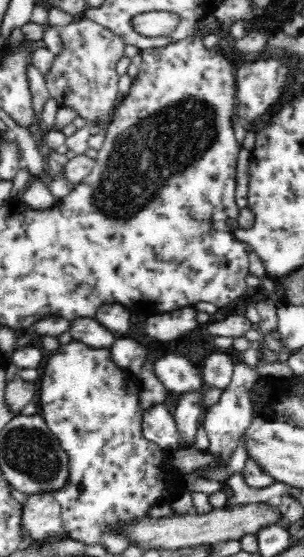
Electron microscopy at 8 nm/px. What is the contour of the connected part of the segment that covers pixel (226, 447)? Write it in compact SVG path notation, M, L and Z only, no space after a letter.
M252 360L238 362L233 367L231 382L226 389L223 389L220 400L213 406L210 406L205 413L202 426L210 439L210 446L207 451L210 451L216 457L220 457L219 465L226 465L228 463L228 459L236 451L240 439L244 437L246 428L251 426L251 421L254 417L254 404L251 399L251 390L259 377L260 375L256 372Z

